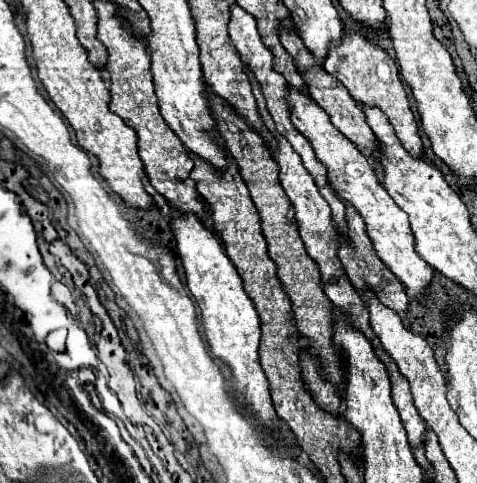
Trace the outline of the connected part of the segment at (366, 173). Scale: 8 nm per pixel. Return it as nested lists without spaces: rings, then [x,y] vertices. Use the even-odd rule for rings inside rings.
[[[290,89],[288,103],[290,103],[290,113],[292,113],[292,117],[290,117],[292,123],[312,143],[316,157],[326,165],[328,183],[364,219],[366,233],[368,233],[368,237],[370,237],[380,261],[404,285],[408,297],[418,299],[418,301],[424,299],[426,293],[428,293],[428,287],[432,283],[434,269],[416,253],[414,235],[410,231],[408,217],[404,215],[404,211],[400,207],[396,207],[394,199],[380,185],[380,181],[378,181],[372,165],[368,163],[368,159],[364,155],[360,155],[360,151],[354,147],[354,143],[350,143],[340,131],[336,131],[336,127],[330,123],[328,115],[308,95],[304,95],[304,93],[296,91],[296,89]]]

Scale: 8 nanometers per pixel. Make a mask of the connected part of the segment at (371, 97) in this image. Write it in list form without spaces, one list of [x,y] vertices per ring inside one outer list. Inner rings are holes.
[[[344,33],[342,45],[332,47],[332,51],[328,53],[328,59],[324,61],[324,71],[334,75],[360,105],[378,107],[388,117],[390,125],[396,131],[396,137],[402,141],[402,147],[414,159],[422,157],[422,139],[418,133],[418,123],[410,111],[410,103],[408,103],[406,91],[402,87],[398,67],[396,67],[394,59],[390,59],[386,55],[386,51],[382,51],[374,43],[368,43],[368,39],[364,35]]]

